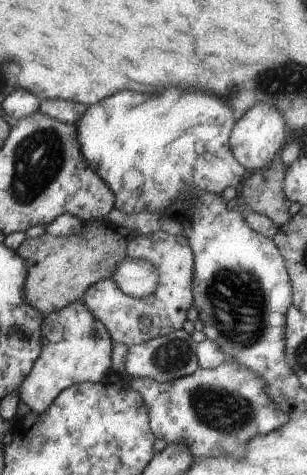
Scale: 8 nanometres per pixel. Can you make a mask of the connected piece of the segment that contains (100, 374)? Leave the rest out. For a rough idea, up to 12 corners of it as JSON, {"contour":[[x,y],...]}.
{"contour":[[82,300],[45,316],[18,399],[42,414],[58,394],[112,373],[115,345]]}

